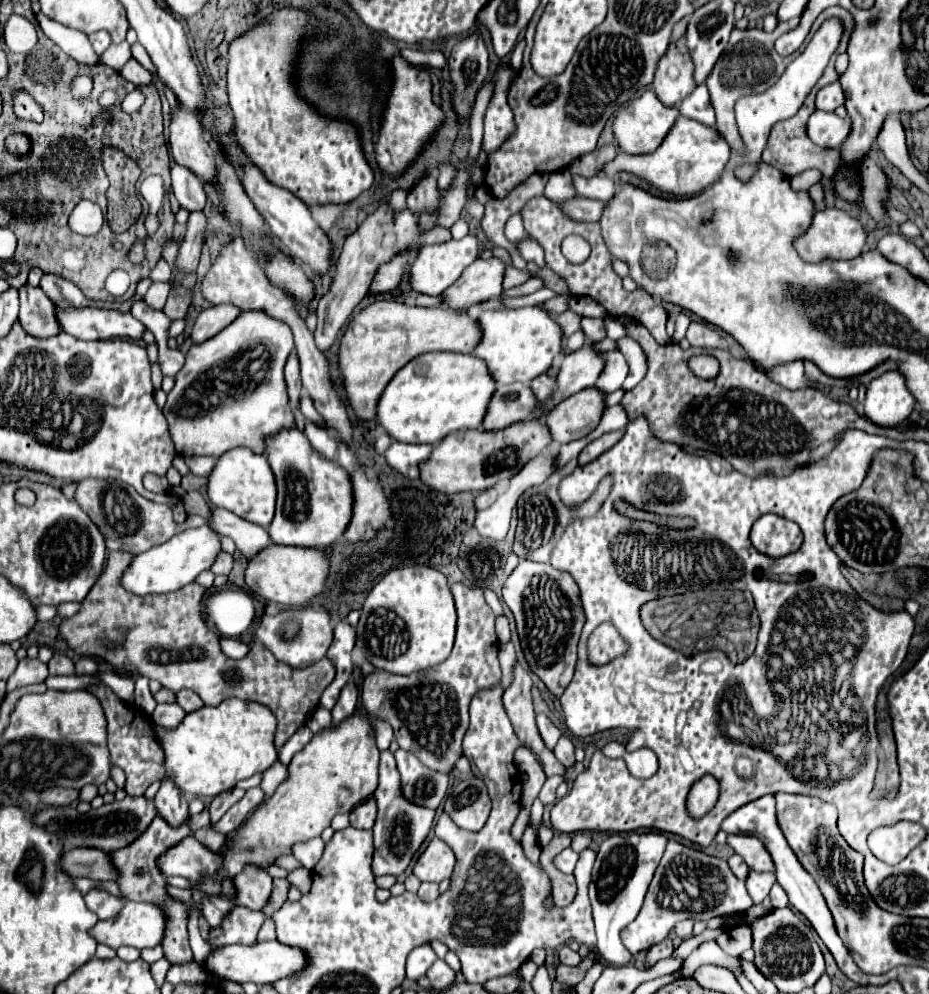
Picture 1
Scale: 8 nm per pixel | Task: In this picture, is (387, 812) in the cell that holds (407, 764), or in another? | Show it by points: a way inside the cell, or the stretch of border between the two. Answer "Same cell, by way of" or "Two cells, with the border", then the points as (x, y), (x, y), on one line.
Two cells, with the border (393, 753), (401, 776), (401, 789), (402, 794), (405, 796), (405, 799), (408, 799), (409, 803), (419, 804), (421, 807), (438, 810)

